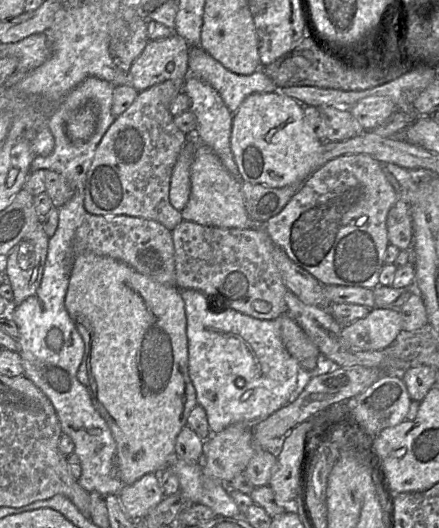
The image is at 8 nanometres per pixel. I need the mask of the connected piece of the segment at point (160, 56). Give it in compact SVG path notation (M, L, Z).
M175 32L164 39L148 41L130 67L130 82L138 92L171 79L185 79L188 43Z

